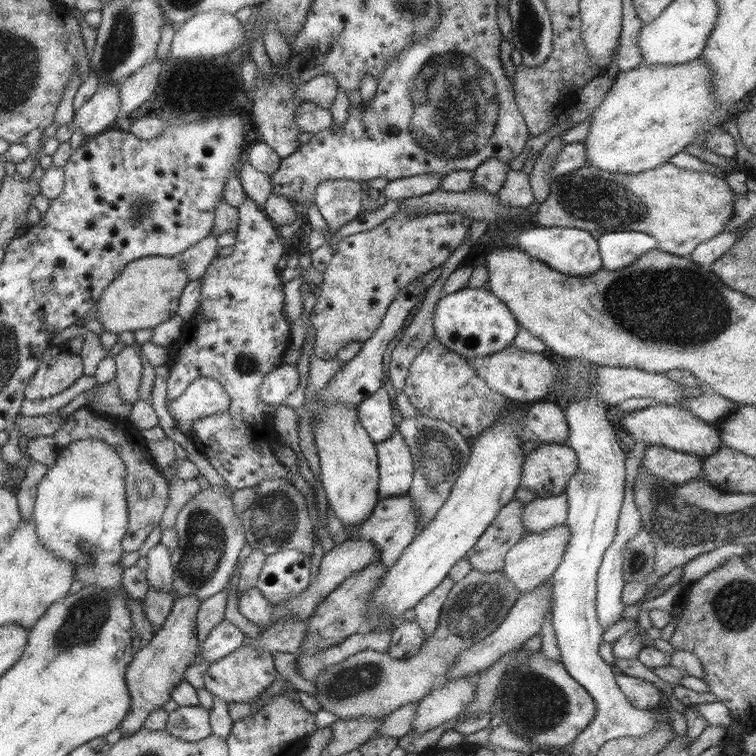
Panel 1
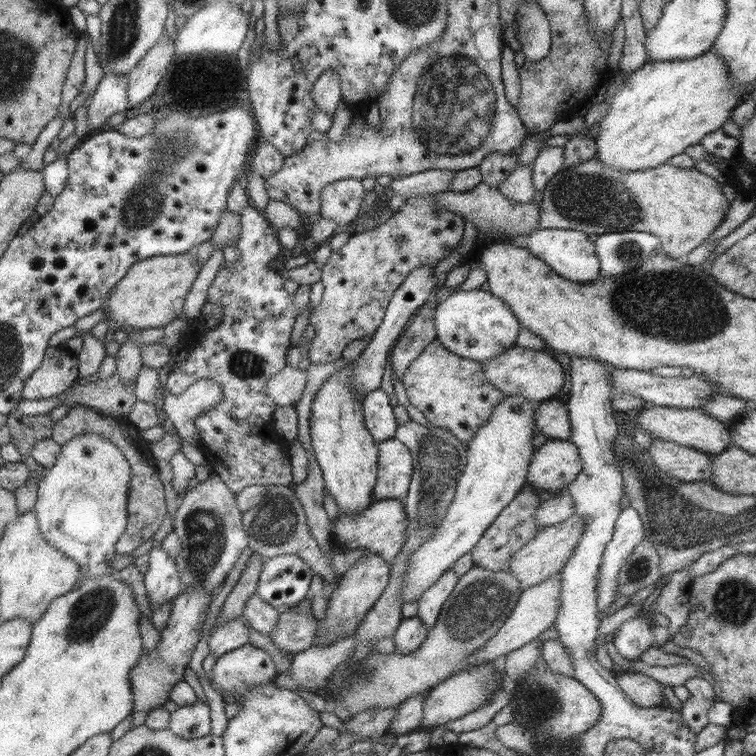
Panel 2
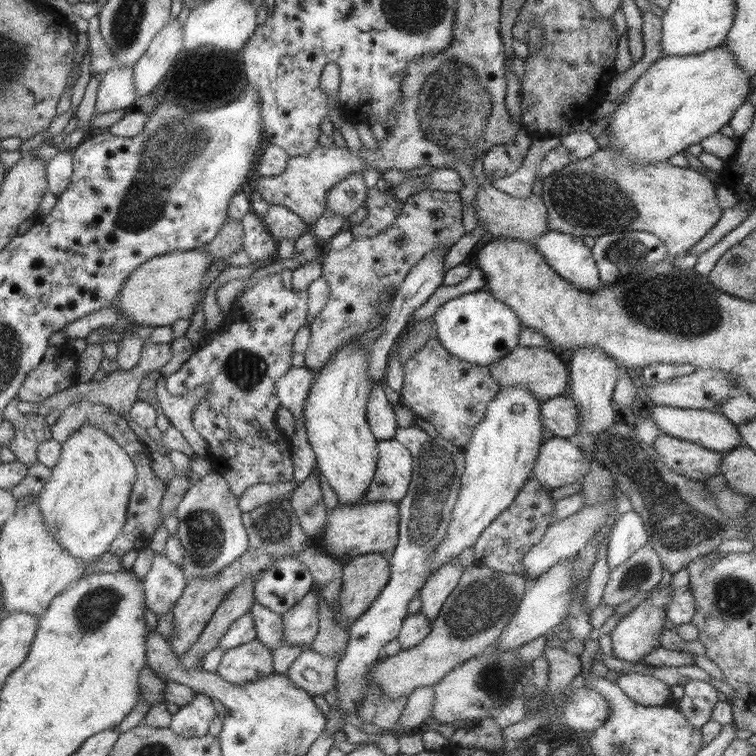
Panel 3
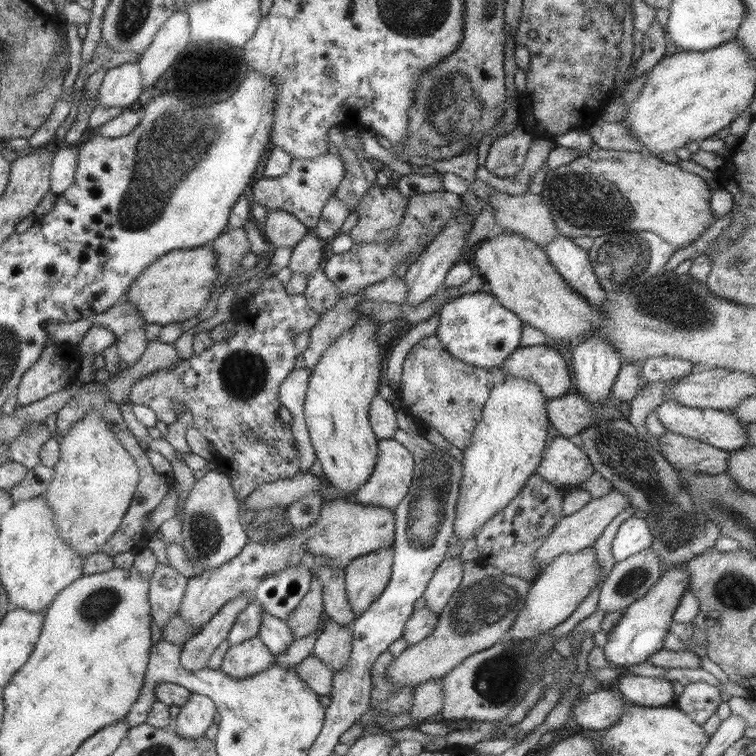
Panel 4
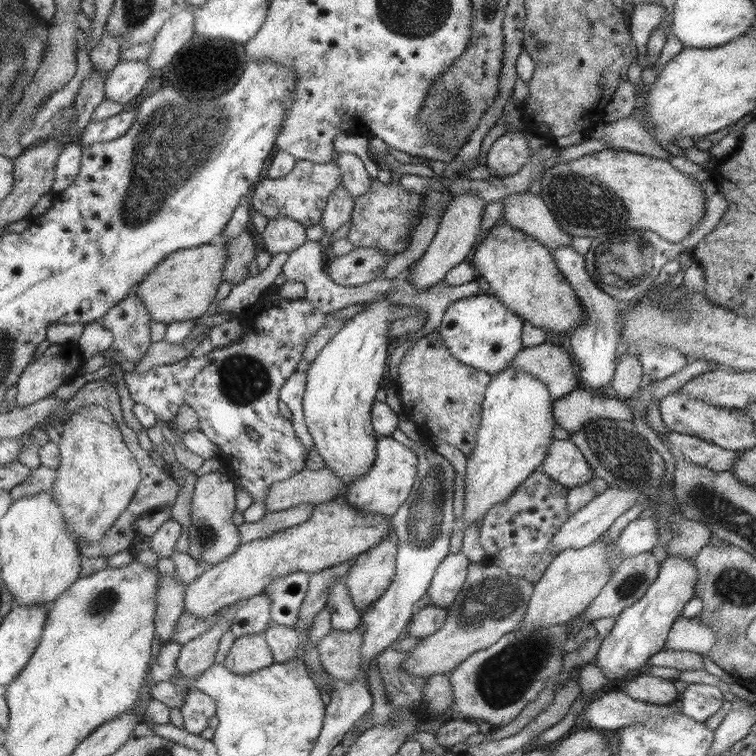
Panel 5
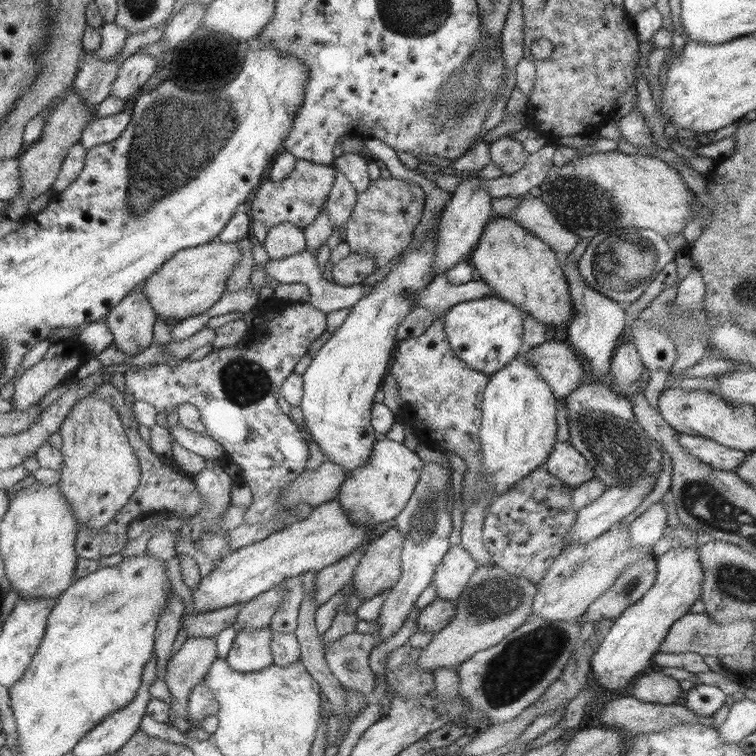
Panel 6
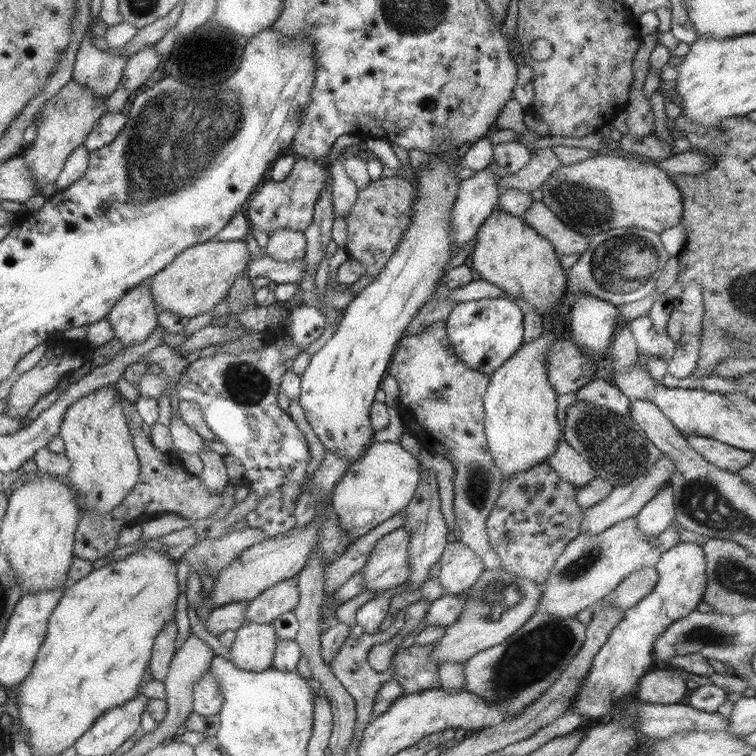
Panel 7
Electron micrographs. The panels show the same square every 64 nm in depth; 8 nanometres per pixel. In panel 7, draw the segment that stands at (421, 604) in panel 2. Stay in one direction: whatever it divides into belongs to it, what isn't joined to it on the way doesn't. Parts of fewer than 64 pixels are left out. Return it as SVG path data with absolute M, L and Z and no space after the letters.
M448 541L440 554L437 580L443 589L442 594L465 592L479 574L483 573L483 562L461 541Z

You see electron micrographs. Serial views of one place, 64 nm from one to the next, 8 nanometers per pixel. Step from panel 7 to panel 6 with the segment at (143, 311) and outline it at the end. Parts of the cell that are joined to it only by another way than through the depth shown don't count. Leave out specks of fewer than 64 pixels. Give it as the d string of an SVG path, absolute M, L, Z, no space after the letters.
M142 284L133 288L117 303L102 319L112 334L112 344L127 357L136 355L145 350L152 342L152 328L157 318L147 296L143 294Z

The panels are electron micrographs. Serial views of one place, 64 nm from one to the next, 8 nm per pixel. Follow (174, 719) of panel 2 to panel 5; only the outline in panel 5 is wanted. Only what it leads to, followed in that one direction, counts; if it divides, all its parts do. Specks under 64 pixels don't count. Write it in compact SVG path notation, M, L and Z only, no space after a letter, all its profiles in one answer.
M189 689L184 696L184 704L180 707L183 718L183 730L198 735L207 728L207 720L215 716L214 701L196 689Z

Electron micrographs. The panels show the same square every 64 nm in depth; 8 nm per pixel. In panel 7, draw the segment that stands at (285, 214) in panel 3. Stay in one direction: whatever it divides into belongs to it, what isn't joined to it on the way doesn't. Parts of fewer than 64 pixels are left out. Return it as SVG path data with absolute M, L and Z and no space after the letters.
M279 228L268 236L265 253L279 262L289 262L304 257L306 240L301 231Z

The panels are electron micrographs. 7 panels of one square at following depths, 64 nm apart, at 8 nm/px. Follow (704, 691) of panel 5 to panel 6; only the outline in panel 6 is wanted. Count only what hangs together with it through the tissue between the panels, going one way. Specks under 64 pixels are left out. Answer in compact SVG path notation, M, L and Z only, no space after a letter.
M698 683L683 694L680 702L689 712L705 718L705 716L712 716L715 710L719 710L728 698L729 696L719 688Z

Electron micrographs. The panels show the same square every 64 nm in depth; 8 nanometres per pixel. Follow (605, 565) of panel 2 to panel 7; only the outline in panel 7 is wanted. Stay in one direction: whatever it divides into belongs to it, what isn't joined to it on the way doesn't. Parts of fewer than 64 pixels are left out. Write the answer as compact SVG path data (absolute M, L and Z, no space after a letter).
M667 482L634 516L641 538L655 538L657 534L661 534L674 518L674 514L674 493Z

